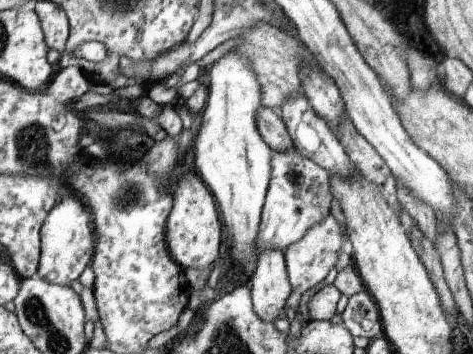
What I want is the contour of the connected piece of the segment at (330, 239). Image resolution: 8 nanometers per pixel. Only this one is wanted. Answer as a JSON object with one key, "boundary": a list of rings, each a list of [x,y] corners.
{"boundary":[[[329,212],[319,223],[311,226],[299,241],[292,243],[286,249],[284,256],[288,278],[292,285],[292,294],[286,301],[289,307],[297,310],[303,293],[311,287],[319,285],[325,279],[329,270],[338,262],[345,246],[343,235],[343,227],[335,216]]]}

